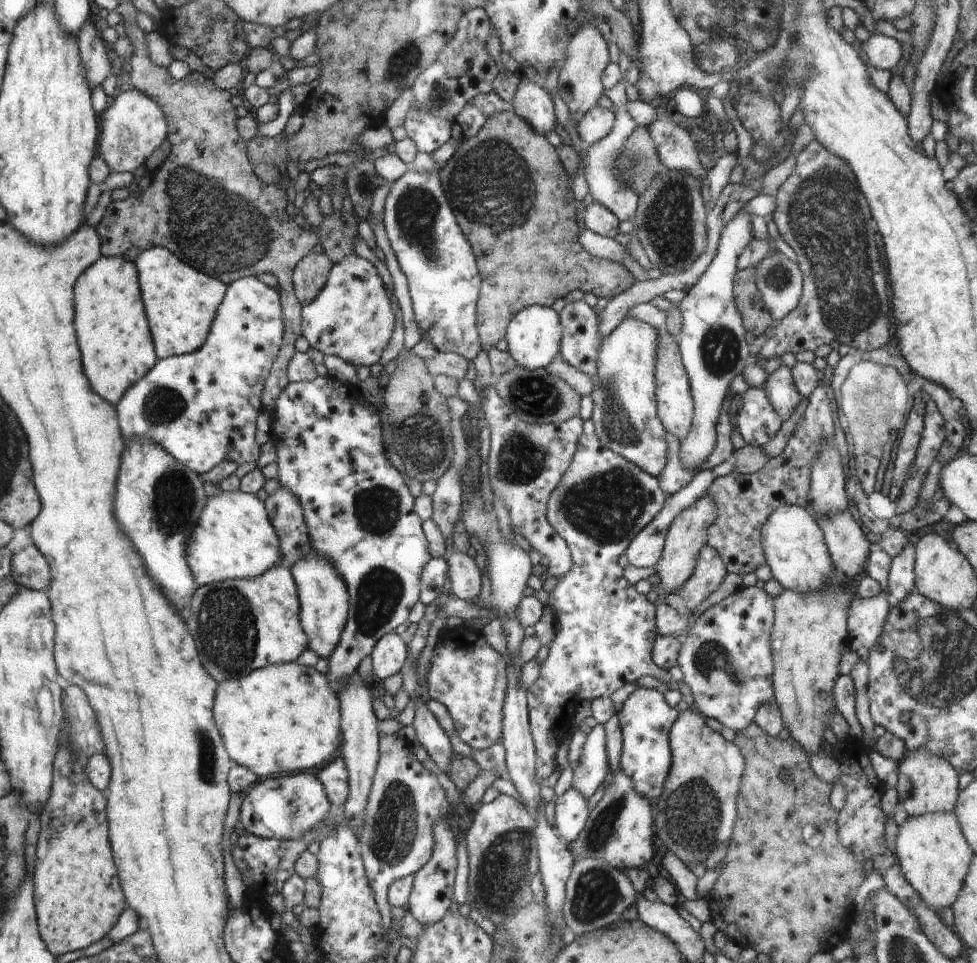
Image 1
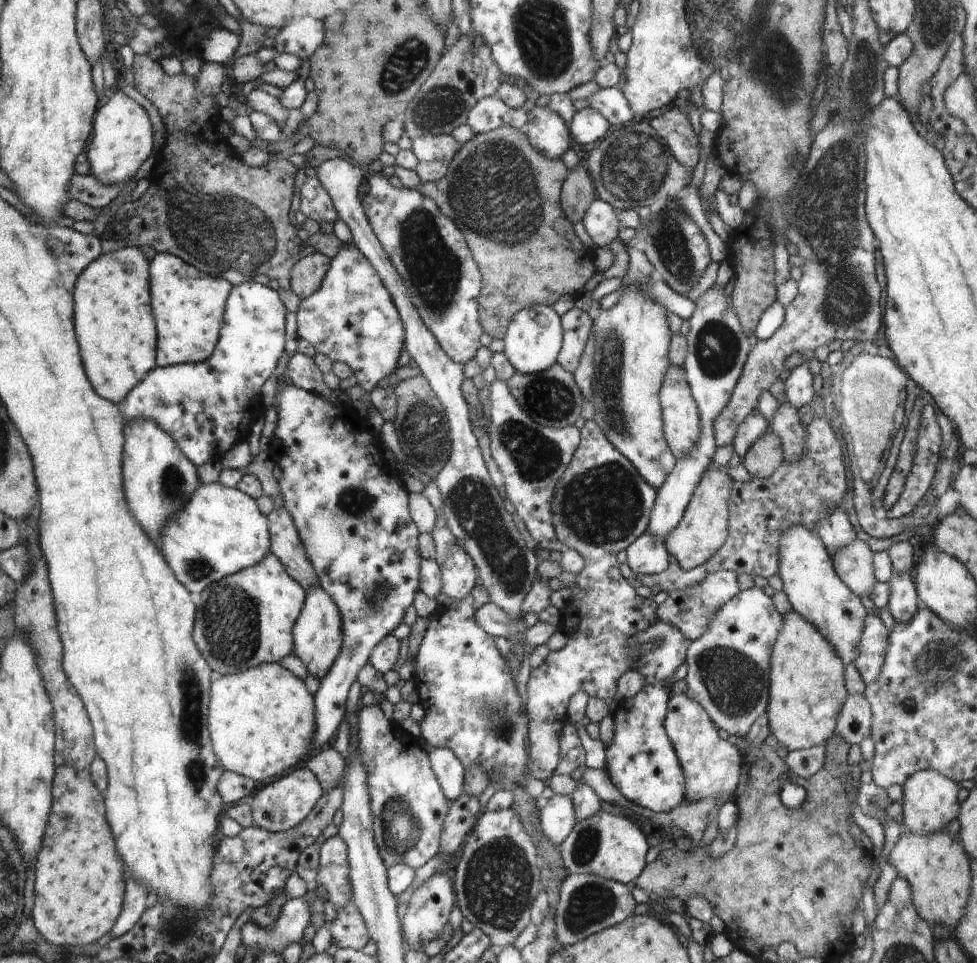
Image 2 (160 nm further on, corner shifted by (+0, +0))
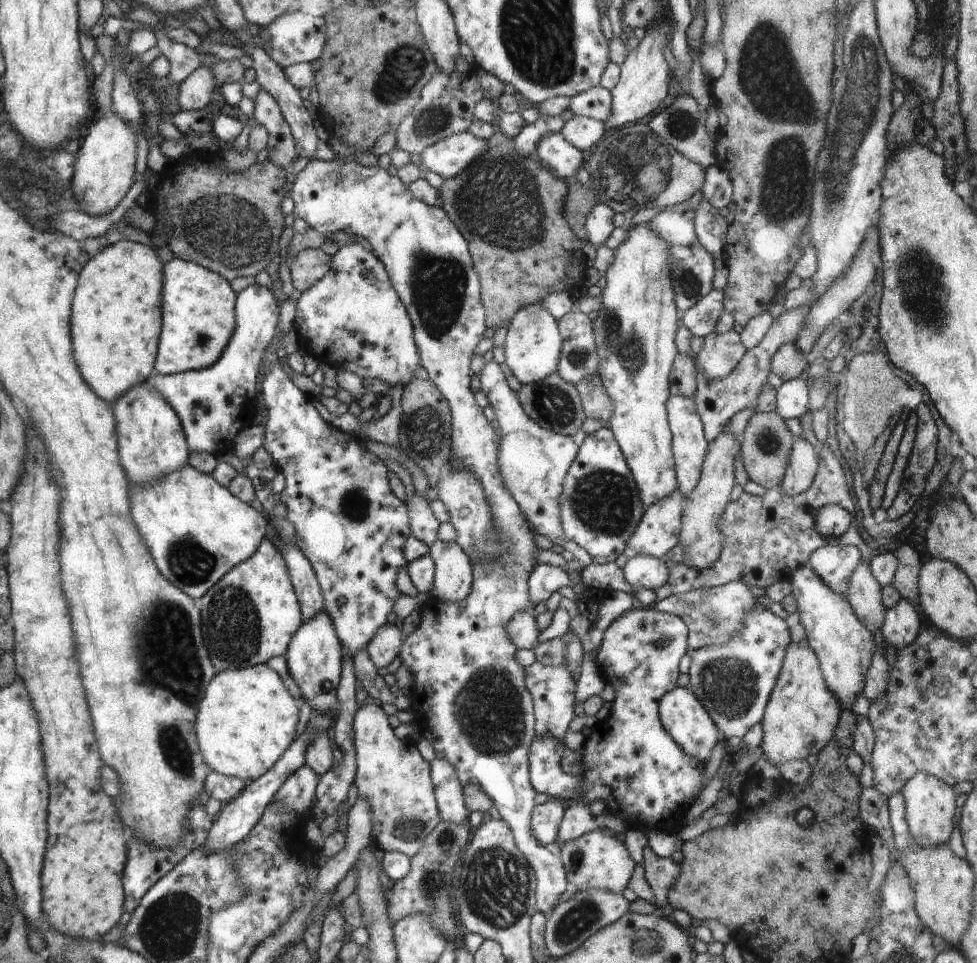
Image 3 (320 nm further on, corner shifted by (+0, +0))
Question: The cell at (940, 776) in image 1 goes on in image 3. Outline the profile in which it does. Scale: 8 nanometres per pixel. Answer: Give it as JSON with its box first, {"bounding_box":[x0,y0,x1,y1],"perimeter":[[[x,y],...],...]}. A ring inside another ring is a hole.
{"bounding_box":[901,772,956,848],"perimeter":[[[915,772],[903,786],[901,790],[905,800],[905,815],[909,826],[909,831],[912,836],[912,841],[918,848],[935,847],[948,844],[950,834],[954,832],[954,824],[952,820],[955,819],[956,809],[956,793],[953,785],[946,784],[943,780],[932,776],[925,772]]]}

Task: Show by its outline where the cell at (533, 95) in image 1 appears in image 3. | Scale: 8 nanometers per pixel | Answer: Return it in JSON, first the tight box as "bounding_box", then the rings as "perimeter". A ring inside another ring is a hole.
{"bounding_box":[537,132,582,184],"perimeter":[[[561,132],[541,138],[537,146],[537,156],[543,167],[547,167],[568,184],[572,184],[570,180],[574,180],[582,160],[580,150],[568,142]]]}

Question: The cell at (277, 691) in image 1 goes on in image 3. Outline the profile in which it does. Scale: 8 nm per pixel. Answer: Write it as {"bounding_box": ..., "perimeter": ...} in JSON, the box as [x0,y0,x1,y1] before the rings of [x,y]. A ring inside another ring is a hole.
{"bounding_box":[195,663,301,783],"perimeter":[[[266,663],[243,669],[224,669],[215,675],[212,686],[208,686],[208,694],[203,694],[204,702],[199,704],[200,714],[196,713],[195,716],[195,735],[200,738],[200,752],[204,754],[203,759],[208,762],[209,770],[241,778],[247,783],[255,781],[274,768],[279,758],[290,748],[299,721],[301,701],[295,698],[295,693],[287,689],[280,675]]]}

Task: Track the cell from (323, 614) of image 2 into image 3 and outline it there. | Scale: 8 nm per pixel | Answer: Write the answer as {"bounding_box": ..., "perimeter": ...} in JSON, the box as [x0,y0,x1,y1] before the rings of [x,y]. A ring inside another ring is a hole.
{"bounding_box":[285,610,344,715],"perimeter":[[[323,610],[316,617],[302,622],[303,626],[294,634],[290,648],[285,654],[290,674],[299,686],[303,697],[301,701],[306,701],[322,715],[326,715],[338,708],[338,688],[339,681],[342,680],[344,648],[342,640],[336,634],[335,625],[331,616]]]}

